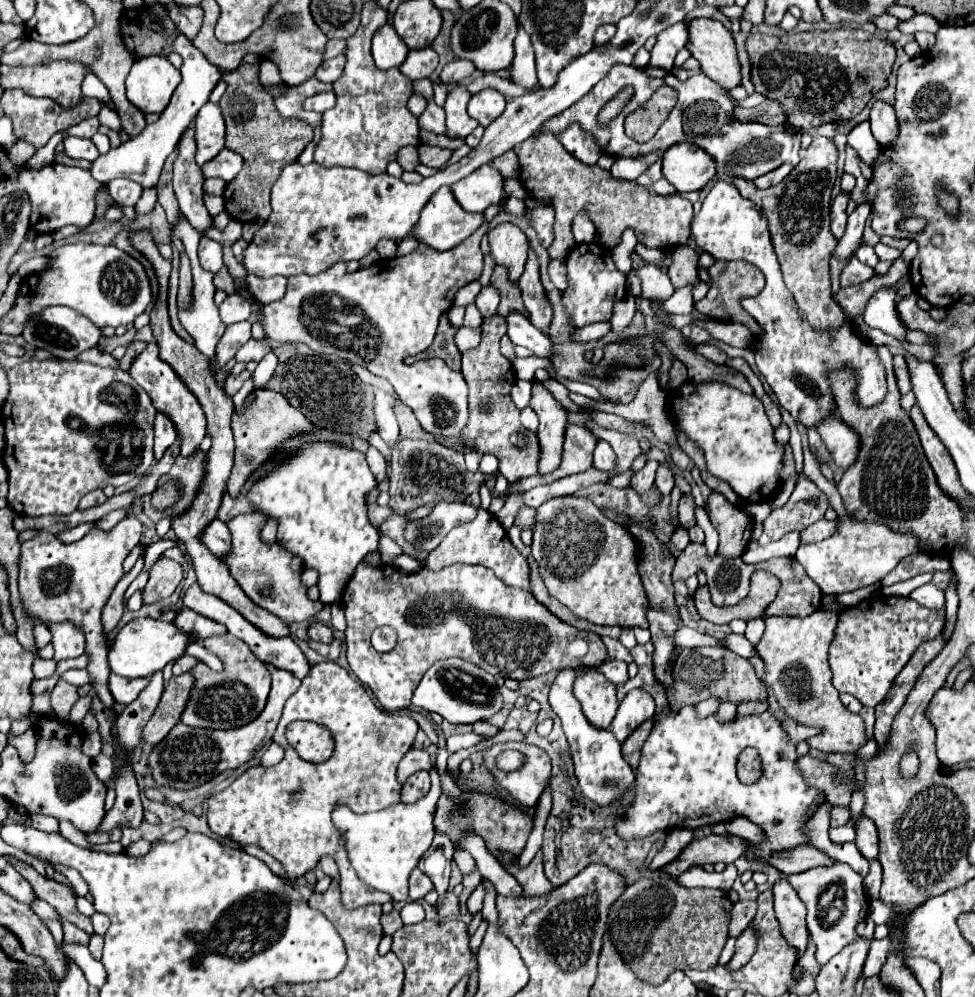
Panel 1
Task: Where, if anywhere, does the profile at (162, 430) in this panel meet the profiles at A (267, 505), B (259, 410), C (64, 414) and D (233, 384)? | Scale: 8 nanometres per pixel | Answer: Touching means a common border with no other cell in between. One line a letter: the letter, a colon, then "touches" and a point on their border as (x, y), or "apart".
A: apart
B: apart
C: touches (153, 437)
D: apart

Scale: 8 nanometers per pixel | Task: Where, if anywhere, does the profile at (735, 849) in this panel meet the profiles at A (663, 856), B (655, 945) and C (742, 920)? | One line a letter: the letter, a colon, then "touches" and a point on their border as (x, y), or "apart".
A: touches (677, 856)
B: touches (670, 875)
C: apart

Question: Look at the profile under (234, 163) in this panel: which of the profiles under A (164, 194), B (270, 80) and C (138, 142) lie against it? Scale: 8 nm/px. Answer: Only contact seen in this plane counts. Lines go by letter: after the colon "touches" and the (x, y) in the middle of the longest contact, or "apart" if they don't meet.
A: apart
B: apart
C: apart

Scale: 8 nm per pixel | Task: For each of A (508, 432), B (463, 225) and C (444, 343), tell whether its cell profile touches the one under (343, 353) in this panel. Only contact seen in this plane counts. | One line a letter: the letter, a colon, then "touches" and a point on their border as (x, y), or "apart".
A: touches (468, 412)
B: touches (454, 246)
C: touches (427, 349)

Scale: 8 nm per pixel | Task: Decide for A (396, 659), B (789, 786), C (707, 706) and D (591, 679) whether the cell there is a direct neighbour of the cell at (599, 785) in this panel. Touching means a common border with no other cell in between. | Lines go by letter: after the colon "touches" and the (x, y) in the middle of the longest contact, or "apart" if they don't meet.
A: touches (569, 667)
B: touches (632, 782)
C: apart
D: touches (581, 707)

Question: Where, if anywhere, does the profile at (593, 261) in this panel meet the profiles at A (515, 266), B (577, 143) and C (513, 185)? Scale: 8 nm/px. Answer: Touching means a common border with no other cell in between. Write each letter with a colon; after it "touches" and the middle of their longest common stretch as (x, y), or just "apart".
A: apart
B: apart
C: apart

